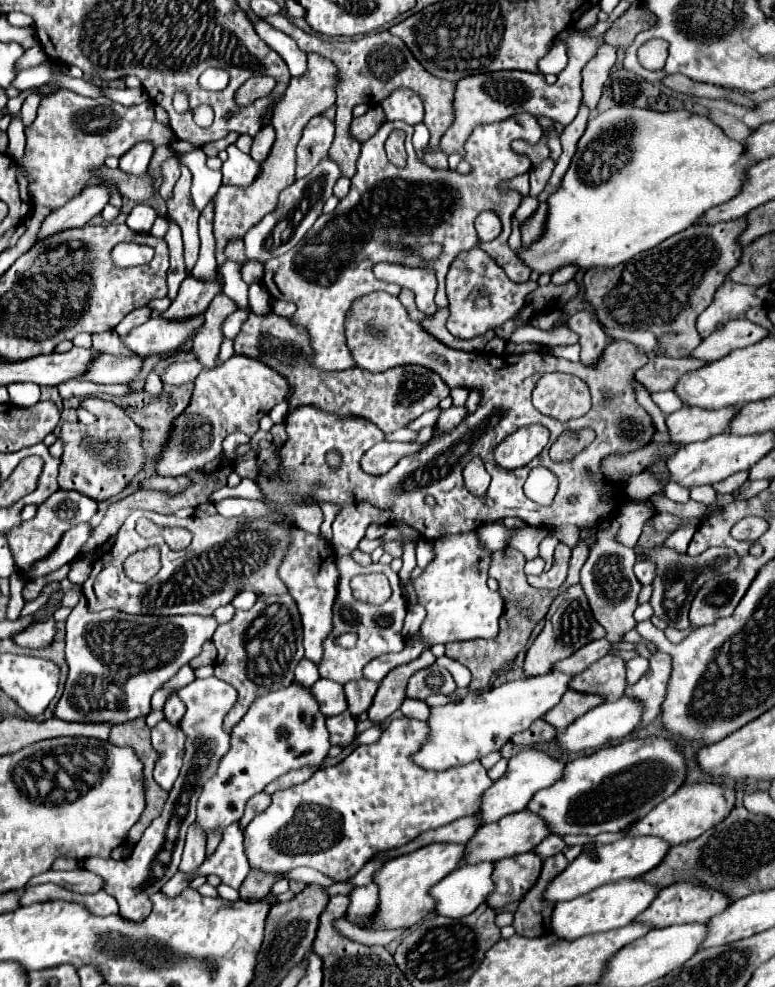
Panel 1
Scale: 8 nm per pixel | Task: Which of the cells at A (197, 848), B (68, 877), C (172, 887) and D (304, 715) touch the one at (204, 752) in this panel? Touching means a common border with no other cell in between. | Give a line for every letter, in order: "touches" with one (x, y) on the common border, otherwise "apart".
A: touches (184, 845)
B: touches (96, 874)
C: touches (168, 881)
D: touches (211, 775)

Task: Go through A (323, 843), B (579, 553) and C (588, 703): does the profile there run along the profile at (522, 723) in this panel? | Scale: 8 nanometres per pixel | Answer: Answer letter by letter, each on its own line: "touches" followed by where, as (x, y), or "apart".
A: touches (436, 769)
B: touches (482, 689)
C: touches (557, 704)

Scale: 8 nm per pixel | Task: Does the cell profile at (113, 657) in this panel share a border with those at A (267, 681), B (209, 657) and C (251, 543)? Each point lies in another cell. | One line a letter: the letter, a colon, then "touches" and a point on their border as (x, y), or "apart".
A: touches (214, 632)
B: touches (200, 651)
C: touches (142, 614)

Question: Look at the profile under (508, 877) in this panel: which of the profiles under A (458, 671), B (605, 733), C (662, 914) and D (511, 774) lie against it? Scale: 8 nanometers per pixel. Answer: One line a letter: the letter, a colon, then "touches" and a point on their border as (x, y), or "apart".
A: apart
B: apart
C: apart
D: apart

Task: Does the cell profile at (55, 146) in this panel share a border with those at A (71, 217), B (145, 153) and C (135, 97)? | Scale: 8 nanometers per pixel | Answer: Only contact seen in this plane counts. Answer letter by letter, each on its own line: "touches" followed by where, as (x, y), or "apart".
A: touches (70, 199)
B: touches (136, 143)
C: touches (120, 103)

